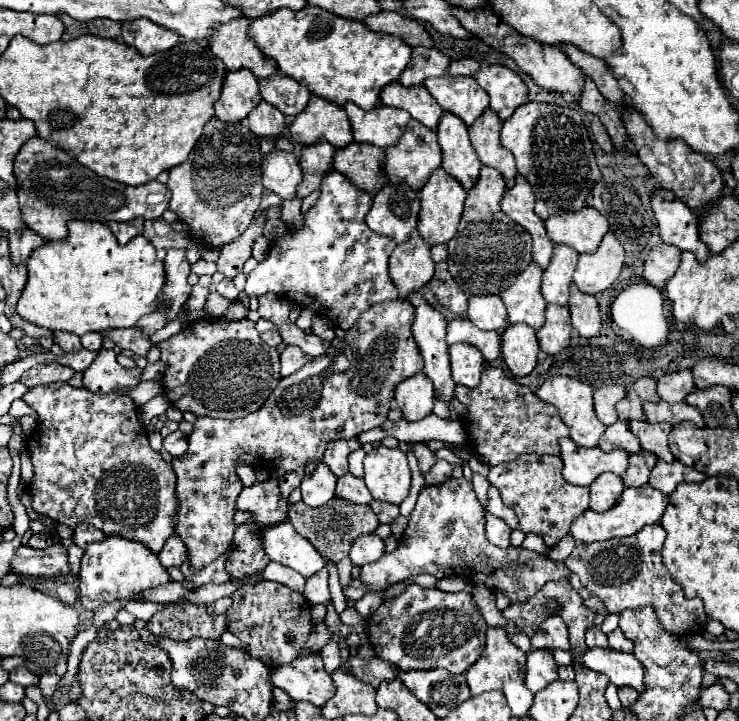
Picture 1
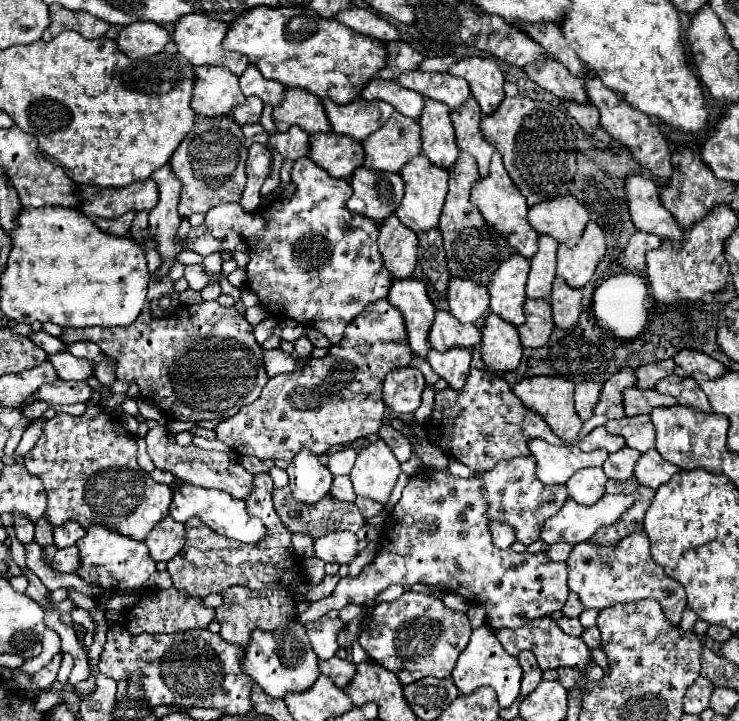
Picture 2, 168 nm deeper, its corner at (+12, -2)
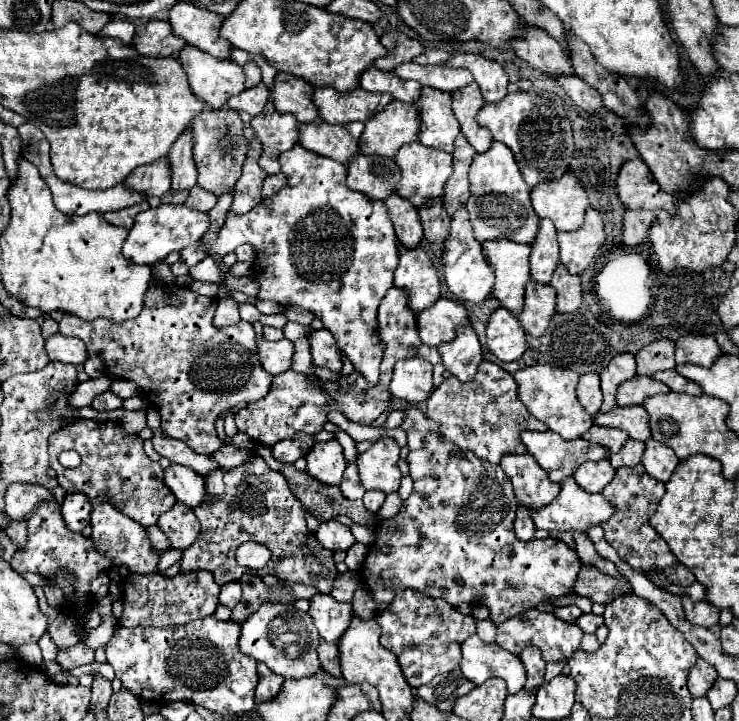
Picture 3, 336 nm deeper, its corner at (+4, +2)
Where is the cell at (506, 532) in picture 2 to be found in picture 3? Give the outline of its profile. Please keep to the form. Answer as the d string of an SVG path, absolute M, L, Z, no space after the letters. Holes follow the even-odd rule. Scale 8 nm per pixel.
M520 507L518 513L516 513L514 531L516 531L516 537L520 537L520 541L530 541L530 539L534 539L536 527L532 525L532 517L528 517L528 509L526 509L526 507Z

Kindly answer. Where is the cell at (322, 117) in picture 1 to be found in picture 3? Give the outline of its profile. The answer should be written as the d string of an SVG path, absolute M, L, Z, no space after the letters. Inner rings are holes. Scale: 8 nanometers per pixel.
M276 73L274 85L270 89L274 107L280 113L290 113L298 123L316 121L316 105L312 105L314 87L304 79L290 73Z

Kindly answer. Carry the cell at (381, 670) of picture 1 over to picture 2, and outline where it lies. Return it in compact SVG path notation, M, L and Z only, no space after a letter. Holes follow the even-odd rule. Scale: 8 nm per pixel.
M332 657L332 659L328 659L328 661L320 661L320 671L324 673L324 675L328 675L338 687L348 687L350 685L350 681L354 679L354 675L356 675L356 665L352 663L352 661L346 661L346 659L340 659L340 657Z

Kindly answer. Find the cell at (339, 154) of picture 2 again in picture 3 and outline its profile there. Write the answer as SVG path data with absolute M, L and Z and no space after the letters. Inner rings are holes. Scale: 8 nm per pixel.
M324 121L298 125L298 141L306 151L332 157L346 165L354 153L358 153L358 139L364 131L364 123L328 125Z

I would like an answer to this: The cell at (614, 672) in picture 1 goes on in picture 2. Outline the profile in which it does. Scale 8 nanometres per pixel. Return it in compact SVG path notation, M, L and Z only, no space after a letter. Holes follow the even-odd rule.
M540 617L540 621L528 621L528 625L522 625L520 629L500 629L496 631L496 637L500 639L500 643L504 645L504 649L510 655L518 655L520 651L532 651L538 659L538 665L542 671L546 669L558 669L558 667L572 667L578 671L586 671L586 665L590 665L592 659L592 651L584 645L584 641L580 637L568 637L554 619L550 617Z

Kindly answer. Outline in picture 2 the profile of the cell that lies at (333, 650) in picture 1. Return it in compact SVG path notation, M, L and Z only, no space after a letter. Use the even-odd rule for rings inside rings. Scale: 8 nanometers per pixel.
M320 617L318 621L312 621L312 623L306 625L310 645L312 645L312 649L314 649L314 653L318 655L320 661L326 661L326 659L336 655L336 651L338 651L336 633L342 627L344 627L344 623L338 617L336 619Z

